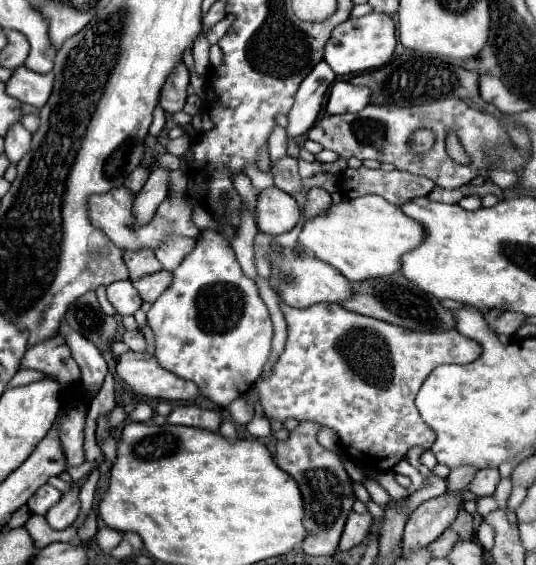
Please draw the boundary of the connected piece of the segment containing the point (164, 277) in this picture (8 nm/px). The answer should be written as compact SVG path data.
M160 270L156 274L148 274L148 278L140 278L140 282L132 282L134 288L138 290L140 298L144 302L154 302L172 282L172 274L166 270Z

